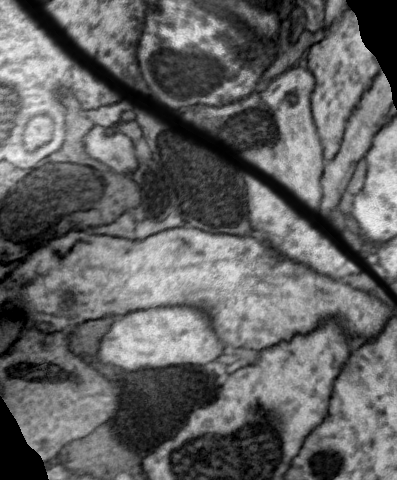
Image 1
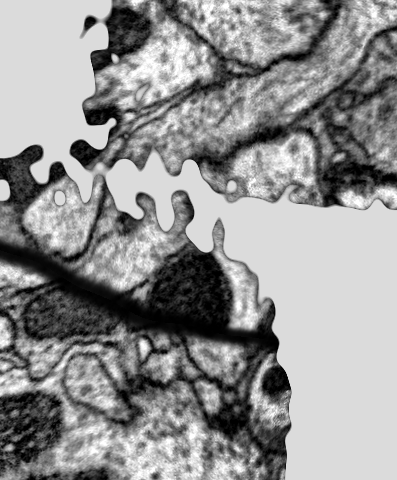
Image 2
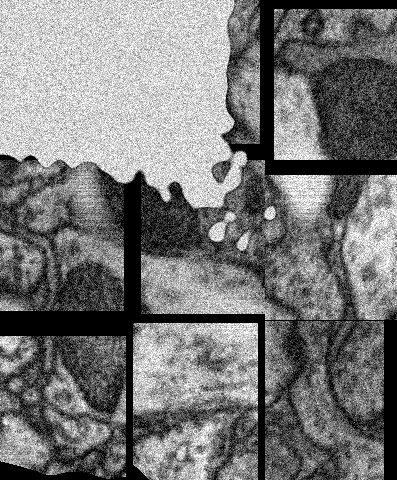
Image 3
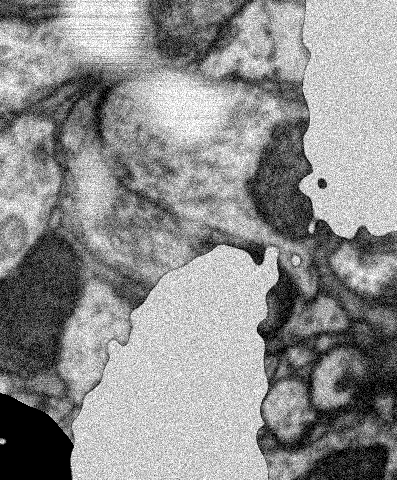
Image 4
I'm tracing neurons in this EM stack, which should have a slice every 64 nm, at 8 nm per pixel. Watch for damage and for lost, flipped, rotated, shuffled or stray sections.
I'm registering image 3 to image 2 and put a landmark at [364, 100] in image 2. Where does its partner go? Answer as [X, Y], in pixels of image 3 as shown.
[279, 446]

